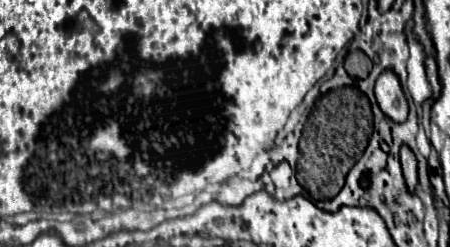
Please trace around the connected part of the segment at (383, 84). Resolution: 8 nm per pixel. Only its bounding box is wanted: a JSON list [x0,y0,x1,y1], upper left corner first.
[375,69,409,123]

